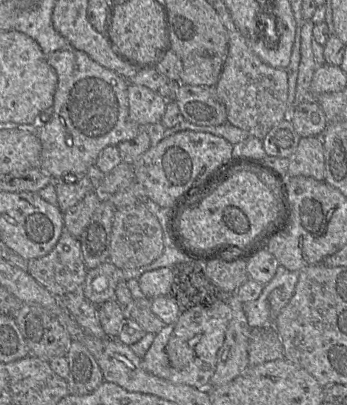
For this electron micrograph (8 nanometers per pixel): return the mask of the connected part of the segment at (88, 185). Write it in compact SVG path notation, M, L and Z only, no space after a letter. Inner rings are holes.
M93 165L80 176L67 175L64 179L50 179L50 184L56 190L58 208L64 214L83 199L88 192L98 191L98 185L103 178L104 173L96 165Z

